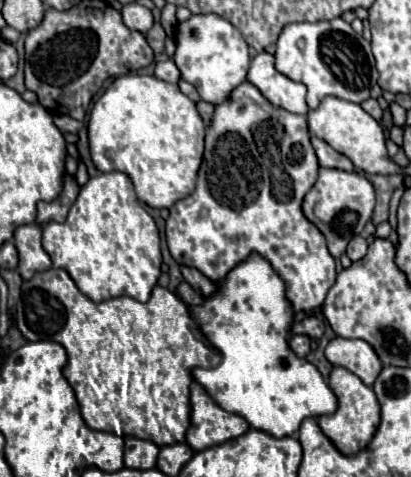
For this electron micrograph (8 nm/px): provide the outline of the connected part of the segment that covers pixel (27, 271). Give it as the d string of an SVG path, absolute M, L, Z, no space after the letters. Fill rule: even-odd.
M27 224L15 230L15 246L19 250L19 274L23 280L33 278L33 274L51 268L51 258L41 246L41 226Z

